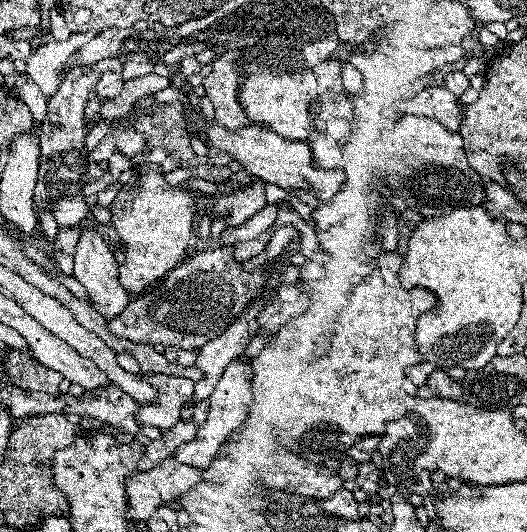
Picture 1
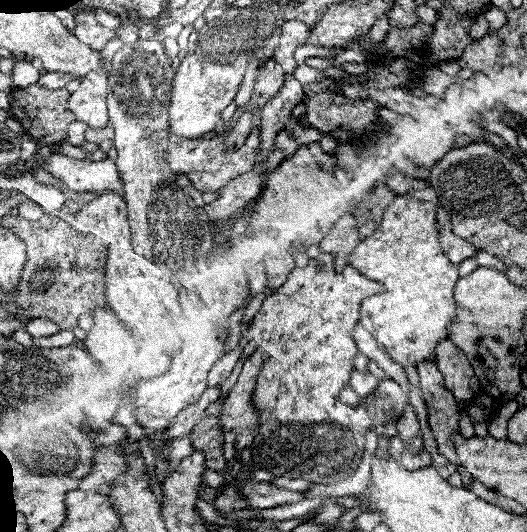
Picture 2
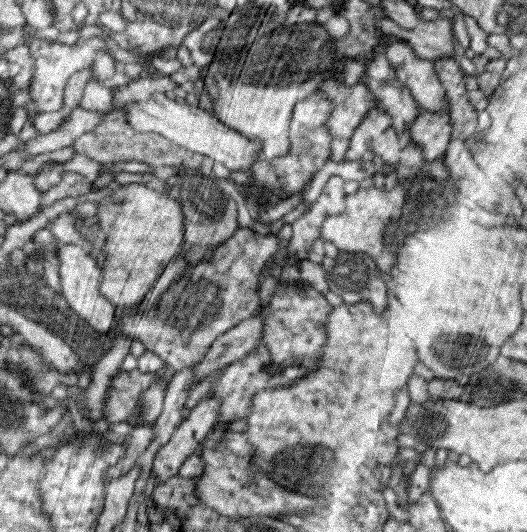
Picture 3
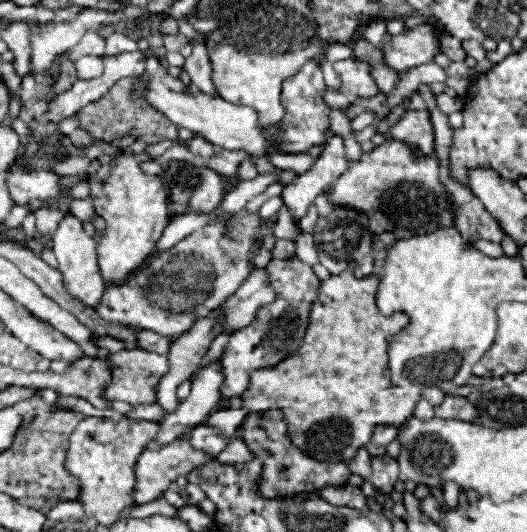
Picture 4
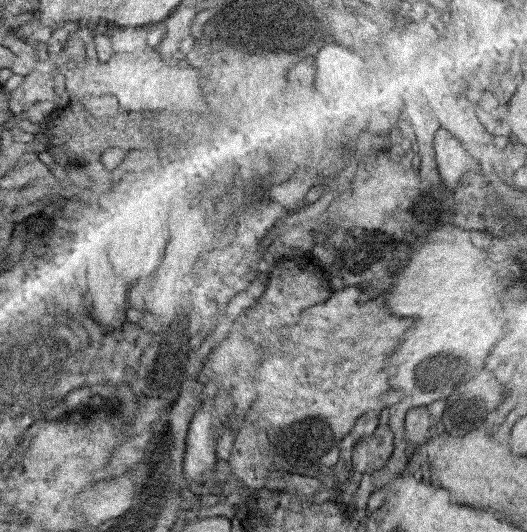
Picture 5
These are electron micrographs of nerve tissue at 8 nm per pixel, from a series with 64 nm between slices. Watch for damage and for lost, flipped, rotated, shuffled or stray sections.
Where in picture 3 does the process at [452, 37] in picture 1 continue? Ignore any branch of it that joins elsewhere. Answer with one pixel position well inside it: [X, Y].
[429, 41]

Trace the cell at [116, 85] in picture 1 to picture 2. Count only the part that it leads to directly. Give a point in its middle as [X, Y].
[87, 104]

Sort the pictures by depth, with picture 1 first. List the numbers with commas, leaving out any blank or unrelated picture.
1, 4, 3, 5, 2

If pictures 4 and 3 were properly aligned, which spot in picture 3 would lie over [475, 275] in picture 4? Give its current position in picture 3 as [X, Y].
[501, 251]

